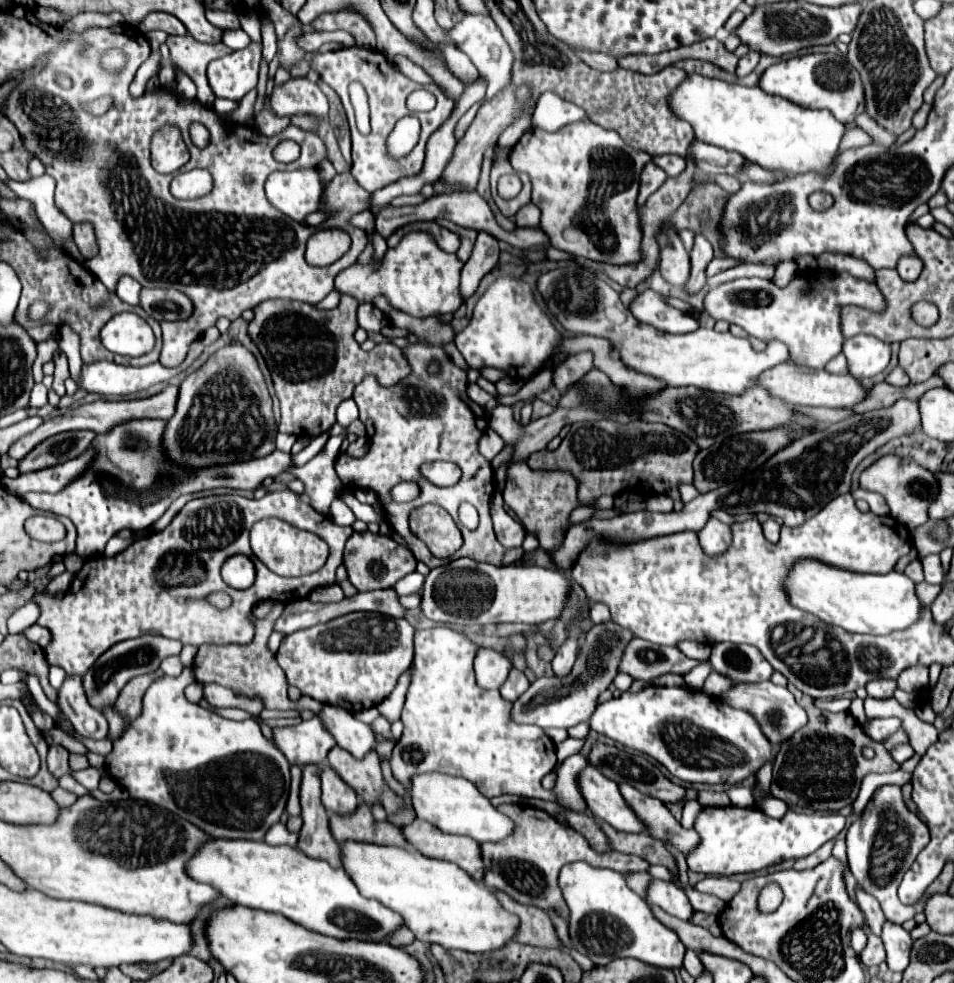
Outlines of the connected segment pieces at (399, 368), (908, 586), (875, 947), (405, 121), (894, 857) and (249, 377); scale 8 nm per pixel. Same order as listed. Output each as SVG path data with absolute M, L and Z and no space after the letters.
M345 293L331 311L319 311L309 303L287 299L263 301L255 307L249 335L267 361L281 401L281 433L295 437L317 437L327 433L335 423L335 409L353 395L355 385L361 383L365 375L375 375L385 387L395 385L407 375L409 367L399 347L379 343L375 349L363 351L353 339L357 331L357 307L359 301Z
M797 559L785 579L789 603L807 611L829 625L843 627L849 633L889 635L897 629L907 629L919 619L923 603L915 595L915 585L905 573L891 571L887 575L855 573L833 567L819 559Z
M869 935L869 941L867 941L867 947L861 951L861 961L867 965L867 967L873 967L873 965L881 965L885 961L885 949L883 949L883 941L877 937L877 935Z
M413 115L403 117L395 125L395 129L391 131L391 135L389 135L389 143L387 143L389 155L403 157L403 155L411 153L411 149L419 141L419 129L421 129L421 125L419 125L417 117L413 117Z
M899 785L877 787L861 817L849 827L847 861L851 873L855 875L861 889L877 897L885 917L899 925L907 919L913 919L915 913L923 911L925 897L915 905L903 905L897 897L897 887L901 883L905 869L913 863L913 855L917 855L927 843L929 843L929 829L925 823L921 823L921 819L915 813L907 809Z
M239 343L217 349L197 371L187 375L181 383L177 411L165 427L165 447L171 459L189 467L207 467L211 463L233 463L247 461L253 457L265 457L275 449L277 423L271 411L271 395L267 383L257 365L255 355Z

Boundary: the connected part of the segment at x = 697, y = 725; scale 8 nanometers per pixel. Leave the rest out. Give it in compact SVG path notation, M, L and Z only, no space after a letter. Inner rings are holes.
M655 685L639 693L625 691L597 707L597 711L591 717L591 729L607 735L613 741L619 741L629 749L653 757L657 763L667 767L667 771L673 777L689 783L735 785L747 779L749 775L755 775L765 763L773 763L773 747L767 741L767 737L761 735L761 729L759 725L755 725L755 719L751 719L747 711L735 711L731 707L725 707L723 701L703 691L691 691L679 687L655 687Z

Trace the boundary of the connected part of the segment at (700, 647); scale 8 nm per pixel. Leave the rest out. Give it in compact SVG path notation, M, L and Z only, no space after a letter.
M679 641L677 643L677 649L683 651L683 655L691 657L691 659L709 659L709 653L711 653L711 647L709 645L703 645L703 643L695 643L695 641Z

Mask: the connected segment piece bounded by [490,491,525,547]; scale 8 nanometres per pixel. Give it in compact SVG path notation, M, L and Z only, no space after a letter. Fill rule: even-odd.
M495 492L491 500L490 514L493 517L493 527L499 543L503 547L521 547L525 539L525 529L519 521L507 515L503 509L503 497L500 492Z

